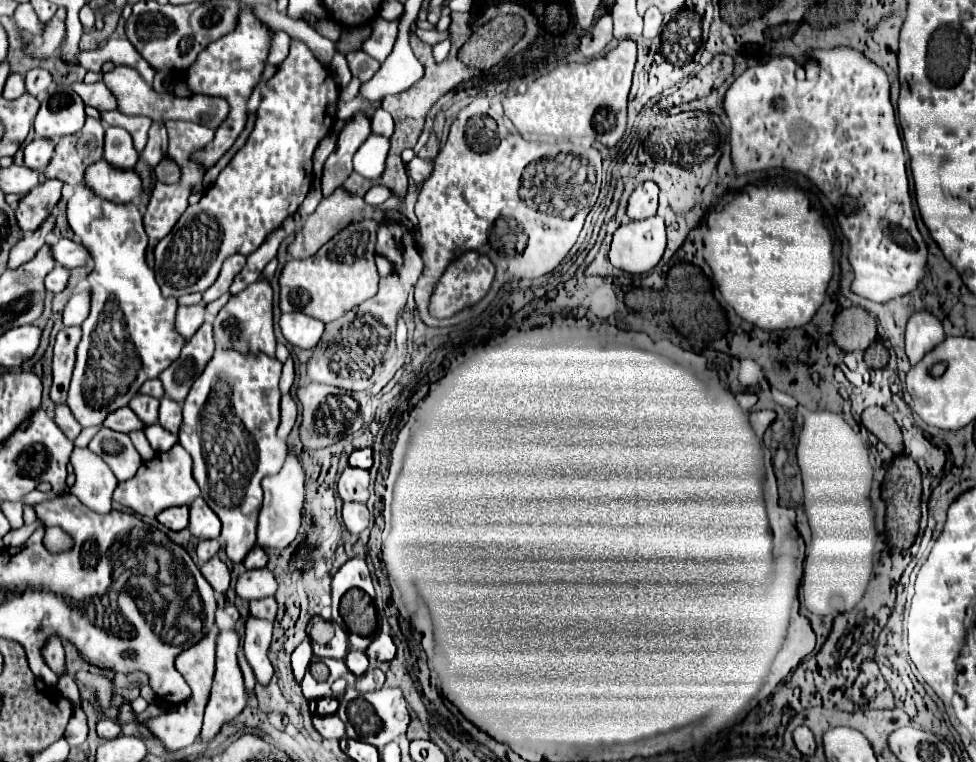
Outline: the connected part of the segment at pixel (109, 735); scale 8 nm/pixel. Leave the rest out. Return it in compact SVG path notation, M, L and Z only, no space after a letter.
M100 719L96 723L96 733L98 737L104 737L104 739L116 739L120 735L120 725L112 719Z

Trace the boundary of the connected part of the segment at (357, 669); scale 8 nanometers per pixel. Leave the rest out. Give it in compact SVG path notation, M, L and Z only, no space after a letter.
M348 651L346 665L356 677L360 677L360 675L364 675L368 671L368 657L362 651Z

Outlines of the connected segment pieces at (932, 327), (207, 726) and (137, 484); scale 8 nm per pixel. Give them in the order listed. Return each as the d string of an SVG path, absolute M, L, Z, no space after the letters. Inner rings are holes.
M928 311L912 313L906 327L906 355L914 367L924 359L926 353L936 349L946 339L942 323Z
M220 631L218 639L216 639L216 675L214 675L214 685L212 685L212 693L210 693L210 701L206 705L206 713L204 713L204 725L202 725L202 741L208 743L212 741L212 737L220 731L220 727L228 721L232 721L238 713L242 713L242 709L246 707L248 696L244 689L244 679L236 661L236 651L240 645L240 637L236 631Z
M176 443L166 453L158 453L153 461L142 463L132 479L118 483L114 493L116 503L144 517L156 517L162 509L168 507L190 505L196 497L200 497L200 487L192 477L192 457L186 453L186 449L180 443Z

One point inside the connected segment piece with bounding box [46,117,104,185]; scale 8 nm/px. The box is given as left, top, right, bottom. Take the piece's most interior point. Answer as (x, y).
(73, 154)

